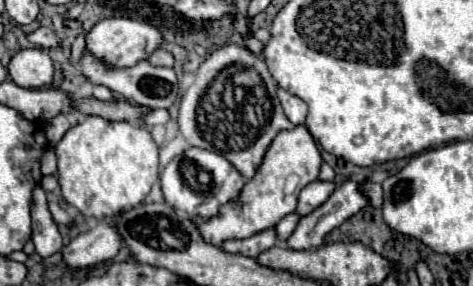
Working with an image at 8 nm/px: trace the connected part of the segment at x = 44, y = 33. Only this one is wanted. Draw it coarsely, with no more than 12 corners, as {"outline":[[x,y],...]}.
{"outline":[[44,26],[28,32],[32,44],[46,48],[58,46],[58,38]]}

